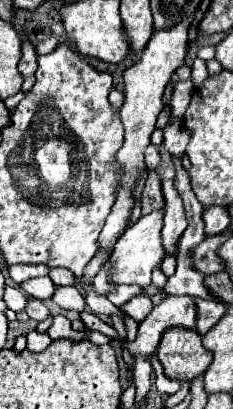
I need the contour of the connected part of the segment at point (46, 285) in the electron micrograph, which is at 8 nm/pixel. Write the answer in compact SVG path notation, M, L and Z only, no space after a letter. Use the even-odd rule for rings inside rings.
M50 276L44 278L34 278L34 280L26 280L20 284L20 288L30 296L30 298L38 298L38 300L46 300L52 298L54 294L54 282L50 280Z

